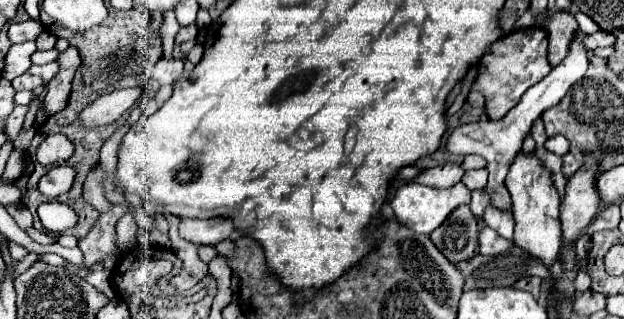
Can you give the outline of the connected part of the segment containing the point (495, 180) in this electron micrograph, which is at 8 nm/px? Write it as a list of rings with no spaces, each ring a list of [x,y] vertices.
[[[578,31],[574,37],[572,37],[572,43],[570,43],[570,51],[568,55],[564,57],[564,61],[554,67],[540,83],[532,85],[524,97],[520,99],[520,103],[510,109],[506,113],[506,117],[502,117],[500,121],[492,121],[492,119],[486,119],[486,121],[476,121],[476,123],[464,123],[456,129],[452,129],[452,133],[448,135],[446,139],[446,151],[448,153],[454,153],[454,155],[480,155],[488,161],[486,165],[486,171],[488,171],[488,185],[486,185],[486,191],[490,193],[492,197],[492,203],[496,203],[496,207],[510,207],[510,195],[506,193],[506,187],[504,187],[504,177],[514,161],[514,157],[518,155],[520,147],[522,147],[522,141],[524,137],[530,133],[530,127],[532,123],[542,115],[542,111],[558,105],[562,101],[562,97],[568,93],[568,89],[580,81],[588,69],[588,49],[584,45],[584,33]]]

